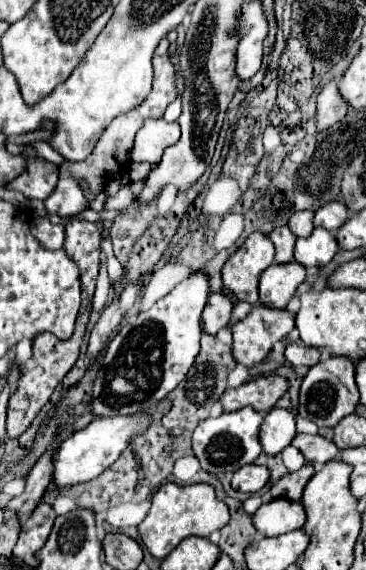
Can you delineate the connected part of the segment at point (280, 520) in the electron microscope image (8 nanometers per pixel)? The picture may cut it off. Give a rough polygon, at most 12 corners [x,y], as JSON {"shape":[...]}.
{"shape":[[283,497],[263,503],[253,515],[265,537],[301,529],[303,505]]}

